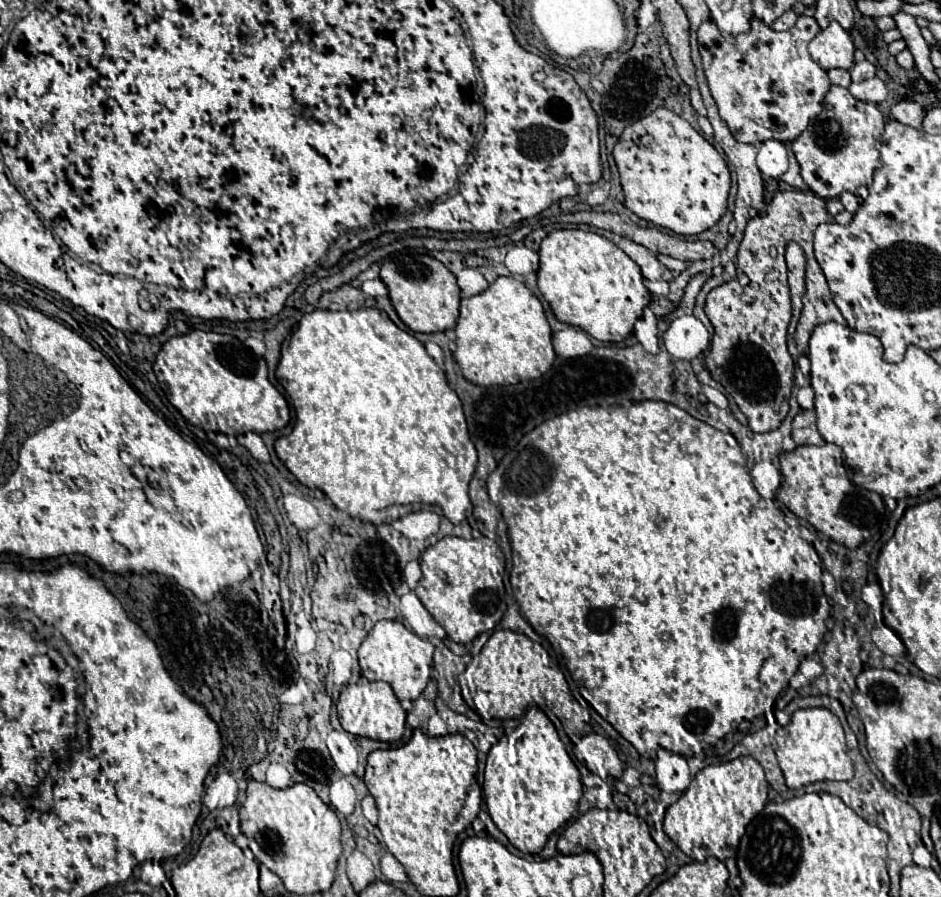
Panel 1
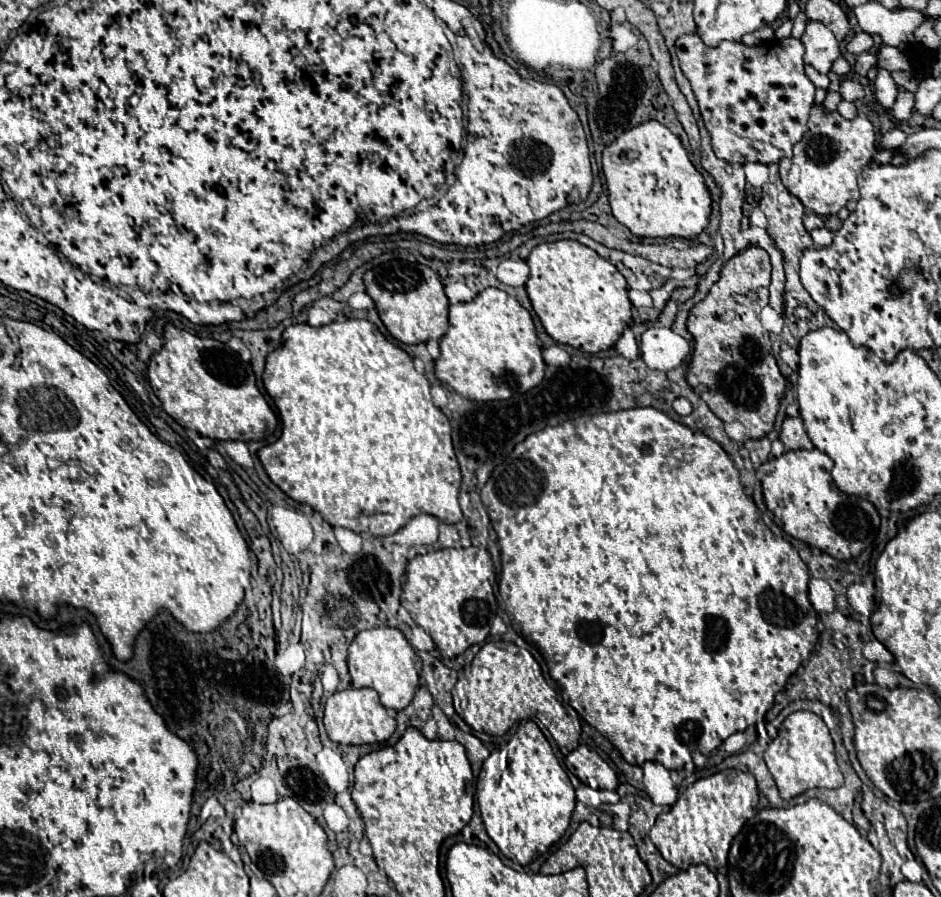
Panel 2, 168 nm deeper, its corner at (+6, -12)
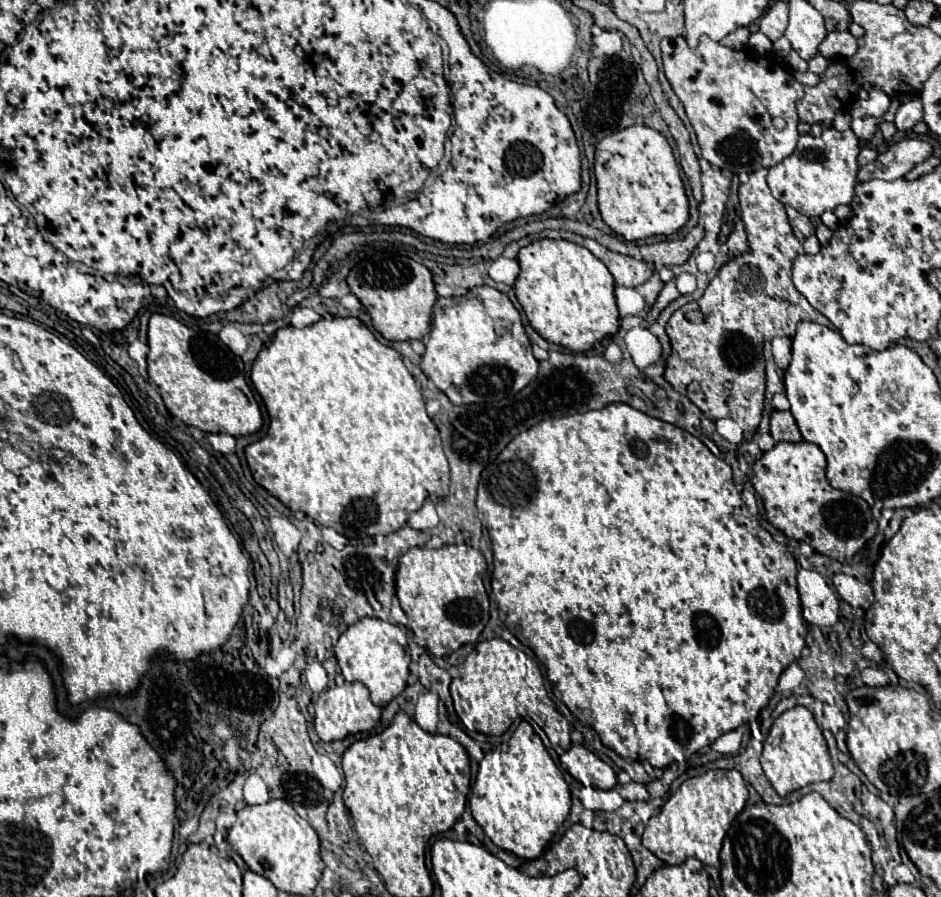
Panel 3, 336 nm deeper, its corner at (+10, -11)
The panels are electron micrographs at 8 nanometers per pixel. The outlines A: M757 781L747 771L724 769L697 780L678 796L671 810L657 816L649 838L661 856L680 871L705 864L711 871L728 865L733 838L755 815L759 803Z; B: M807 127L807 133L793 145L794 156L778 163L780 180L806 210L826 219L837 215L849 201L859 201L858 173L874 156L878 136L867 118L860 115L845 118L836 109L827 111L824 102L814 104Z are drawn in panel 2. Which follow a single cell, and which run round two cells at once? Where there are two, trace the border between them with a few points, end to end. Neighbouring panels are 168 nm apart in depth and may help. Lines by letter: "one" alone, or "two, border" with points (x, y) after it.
A: one
B: one

